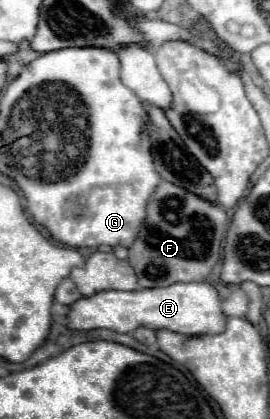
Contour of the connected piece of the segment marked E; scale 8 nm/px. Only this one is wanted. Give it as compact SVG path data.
M173 283L169 287L139 289L139 291L101 291L91 297L81 297L69 305L67 327L75 331L111 329L117 333L131 333L137 327L169 329L183 335L221 333L225 329L225 315L221 311L221 299L209 283Z

